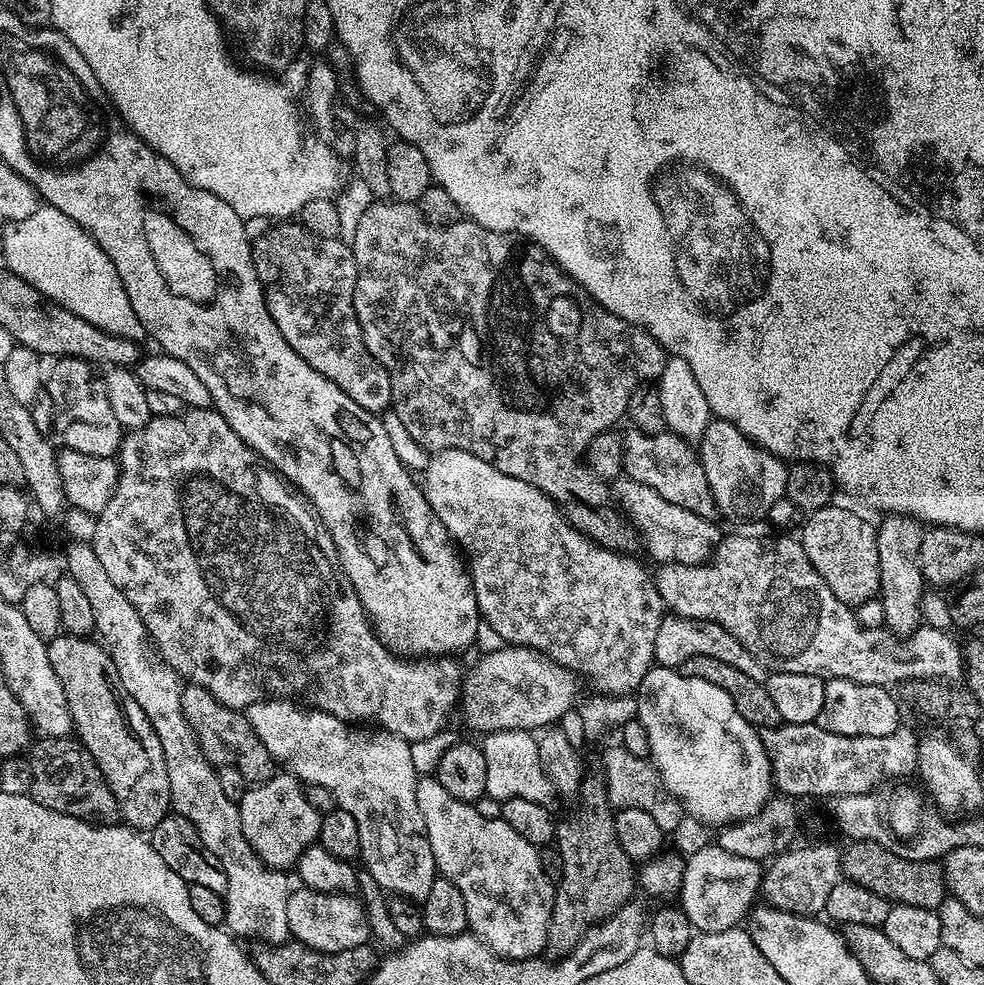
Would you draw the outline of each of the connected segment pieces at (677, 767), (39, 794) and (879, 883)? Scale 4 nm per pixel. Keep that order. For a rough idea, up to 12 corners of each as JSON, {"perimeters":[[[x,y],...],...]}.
{"perimeters":[[[654,666],[635,714],[683,811],[774,796],[761,733],[715,679]],[[44,736],[26,756],[38,806],[105,826],[121,819],[83,744]],[[872,838],[840,858],[843,879],[892,904],[939,909],[939,863],[898,858]]]}

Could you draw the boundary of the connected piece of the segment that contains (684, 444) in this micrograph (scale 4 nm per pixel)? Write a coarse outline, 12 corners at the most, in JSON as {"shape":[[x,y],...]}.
{"shape":[[669,432],[623,437],[627,479],[700,517],[718,509],[699,453]]}

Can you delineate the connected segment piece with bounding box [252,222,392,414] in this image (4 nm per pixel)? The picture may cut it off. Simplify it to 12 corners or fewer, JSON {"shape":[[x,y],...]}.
{"shape":[[298,222],[255,237],[282,338],[362,410],[390,374],[354,314],[356,259]]}

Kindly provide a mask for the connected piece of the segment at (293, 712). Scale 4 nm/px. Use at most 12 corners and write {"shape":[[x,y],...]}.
{"shape":[[295,700],[246,715],[301,785],[358,822],[359,859],[393,897],[438,873],[411,743]]}

